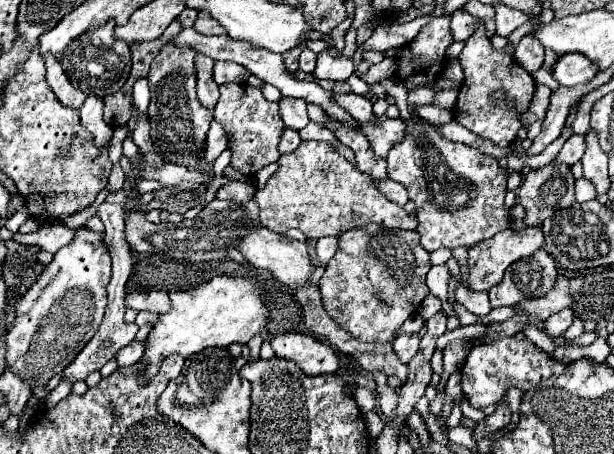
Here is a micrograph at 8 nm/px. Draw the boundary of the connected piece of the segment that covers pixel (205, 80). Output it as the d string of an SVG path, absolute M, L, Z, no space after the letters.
M199 53L197 59L195 59L195 67L197 67L197 97L199 97L199 103L205 109L213 109L217 105L217 99L219 99L219 85L213 83L213 59Z

